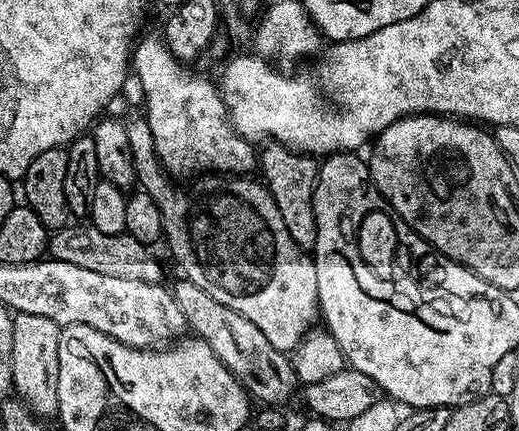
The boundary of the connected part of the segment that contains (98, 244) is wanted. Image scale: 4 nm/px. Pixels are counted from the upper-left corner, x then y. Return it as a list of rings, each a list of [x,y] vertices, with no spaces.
[[[67,225],[53,232],[48,239],[48,255],[51,259],[68,261],[68,265],[80,265],[84,269],[93,269],[108,277],[128,277],[128,281],[148,281],[162,283],[162,267],[151,248],[144,246],[136,237],[128,234],[100,233],[100,229],[89,225],[74,227]]]

